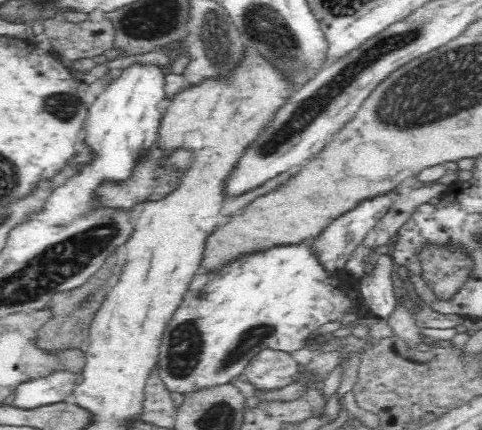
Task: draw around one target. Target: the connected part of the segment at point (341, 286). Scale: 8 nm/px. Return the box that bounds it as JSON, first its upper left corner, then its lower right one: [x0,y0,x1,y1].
[155,242,368,396]

